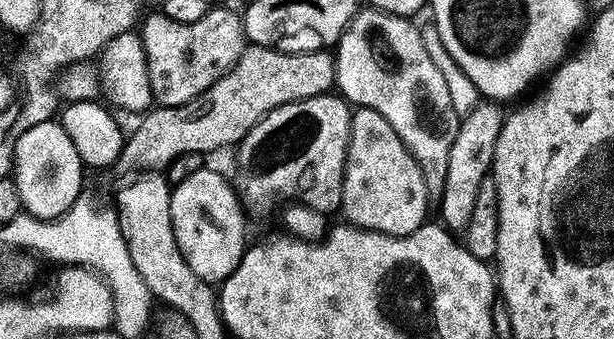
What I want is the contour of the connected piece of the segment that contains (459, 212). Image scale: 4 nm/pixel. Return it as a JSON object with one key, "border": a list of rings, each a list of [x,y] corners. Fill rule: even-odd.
{"border":[[[483,100],[474,106],[468,114],[462,115],[457,140],[453,140],[453,148],[449,148],[449,173],[445,176],[443,194],[437,199],[442,225],[452,232],[462,232],[469,224],[469,216],[473,216],[473,203],[477,201],[477,188],[481,188],[481,180],[491,174],[491,161],[497,148],[497,136],[503,127],[505,110],[495,100]]]}

